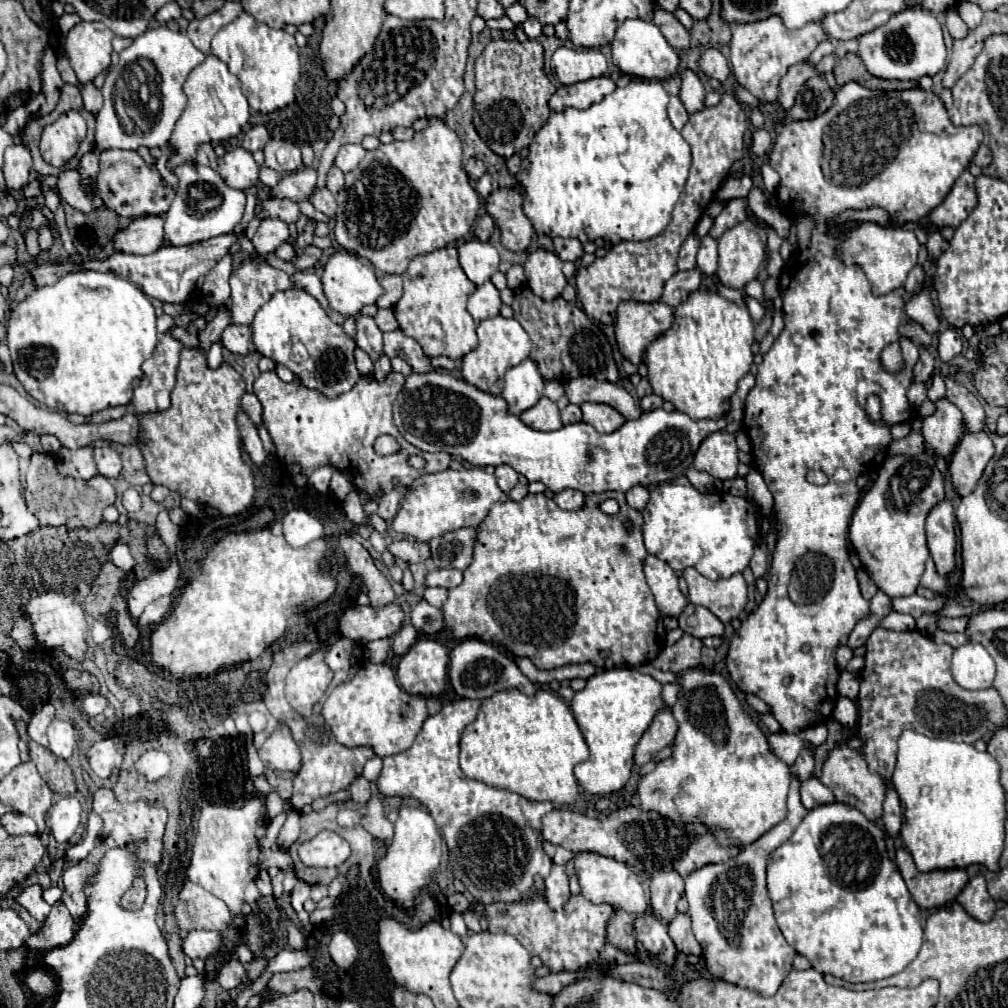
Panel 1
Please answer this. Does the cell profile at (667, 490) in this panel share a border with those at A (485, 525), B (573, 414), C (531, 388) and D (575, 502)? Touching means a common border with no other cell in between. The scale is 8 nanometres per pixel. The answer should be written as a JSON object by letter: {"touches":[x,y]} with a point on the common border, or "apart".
{"A":{"touches":[642,533]},"B":"apart","C":"apart","D":"apart"}

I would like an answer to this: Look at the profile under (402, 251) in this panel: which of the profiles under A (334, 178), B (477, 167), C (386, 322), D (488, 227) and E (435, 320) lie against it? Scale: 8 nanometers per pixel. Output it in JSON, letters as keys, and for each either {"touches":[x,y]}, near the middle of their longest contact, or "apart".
{"A":{"touches":[343,185]},"B":{"touches":[466,172]},"C":"apart","D":{"touches":[474,223]},"E":{"touches":[426,254]}}

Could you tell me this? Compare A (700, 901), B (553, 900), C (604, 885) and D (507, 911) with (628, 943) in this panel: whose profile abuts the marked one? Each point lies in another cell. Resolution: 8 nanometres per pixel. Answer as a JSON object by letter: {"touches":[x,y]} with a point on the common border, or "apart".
{"A":"apart","B":"apart","C":{"touches":[625,911]},"D":{"touches":[606,926]}}

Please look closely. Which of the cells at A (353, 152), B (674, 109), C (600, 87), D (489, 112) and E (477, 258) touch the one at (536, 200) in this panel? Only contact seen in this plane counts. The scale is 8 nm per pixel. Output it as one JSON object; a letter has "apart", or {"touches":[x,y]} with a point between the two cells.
{"A":"apart","B":{"touches":[669,117]},"C":{"touches":[584,108]},"D":{"touches":[539,129]},"E":"apart"}

